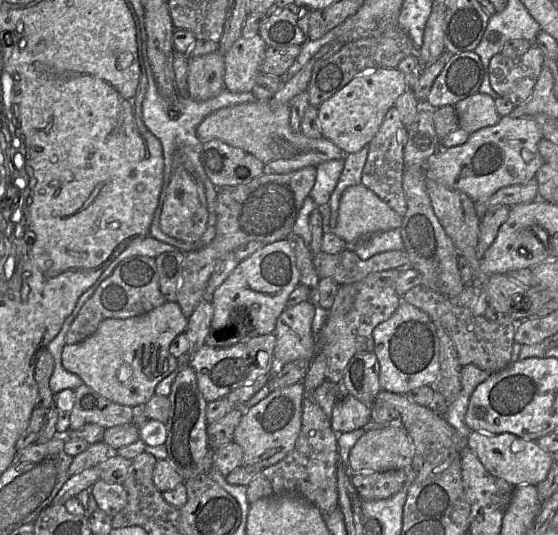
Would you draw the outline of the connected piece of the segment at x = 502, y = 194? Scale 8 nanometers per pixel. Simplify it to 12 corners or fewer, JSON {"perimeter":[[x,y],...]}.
{"perimeter":[[535,178],[502,187],[484,203],[475,203],[478,216],[491,207],[512,207],[538,199]]}

